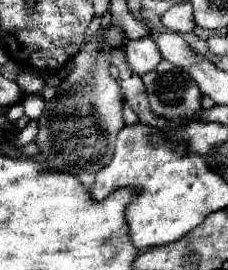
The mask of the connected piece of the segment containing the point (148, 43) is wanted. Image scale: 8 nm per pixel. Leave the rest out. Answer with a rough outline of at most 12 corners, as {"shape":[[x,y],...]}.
{"shape":[[151,36],[127,40],[127,62],[137,74],[163,58]]}

